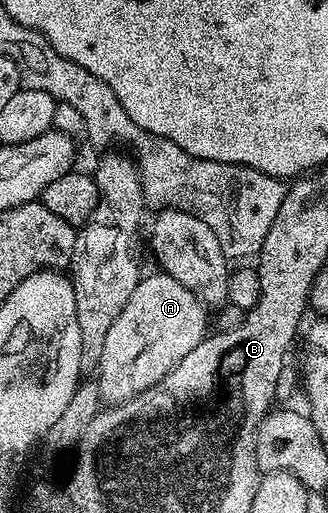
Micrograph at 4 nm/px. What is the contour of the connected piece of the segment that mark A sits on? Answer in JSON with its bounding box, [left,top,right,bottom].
[96,273,208,405]

